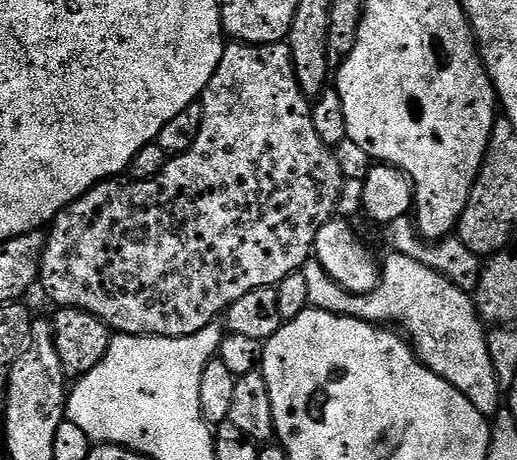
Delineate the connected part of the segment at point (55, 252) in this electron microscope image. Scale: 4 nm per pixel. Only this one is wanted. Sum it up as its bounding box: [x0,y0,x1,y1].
[39,41,346,338]

